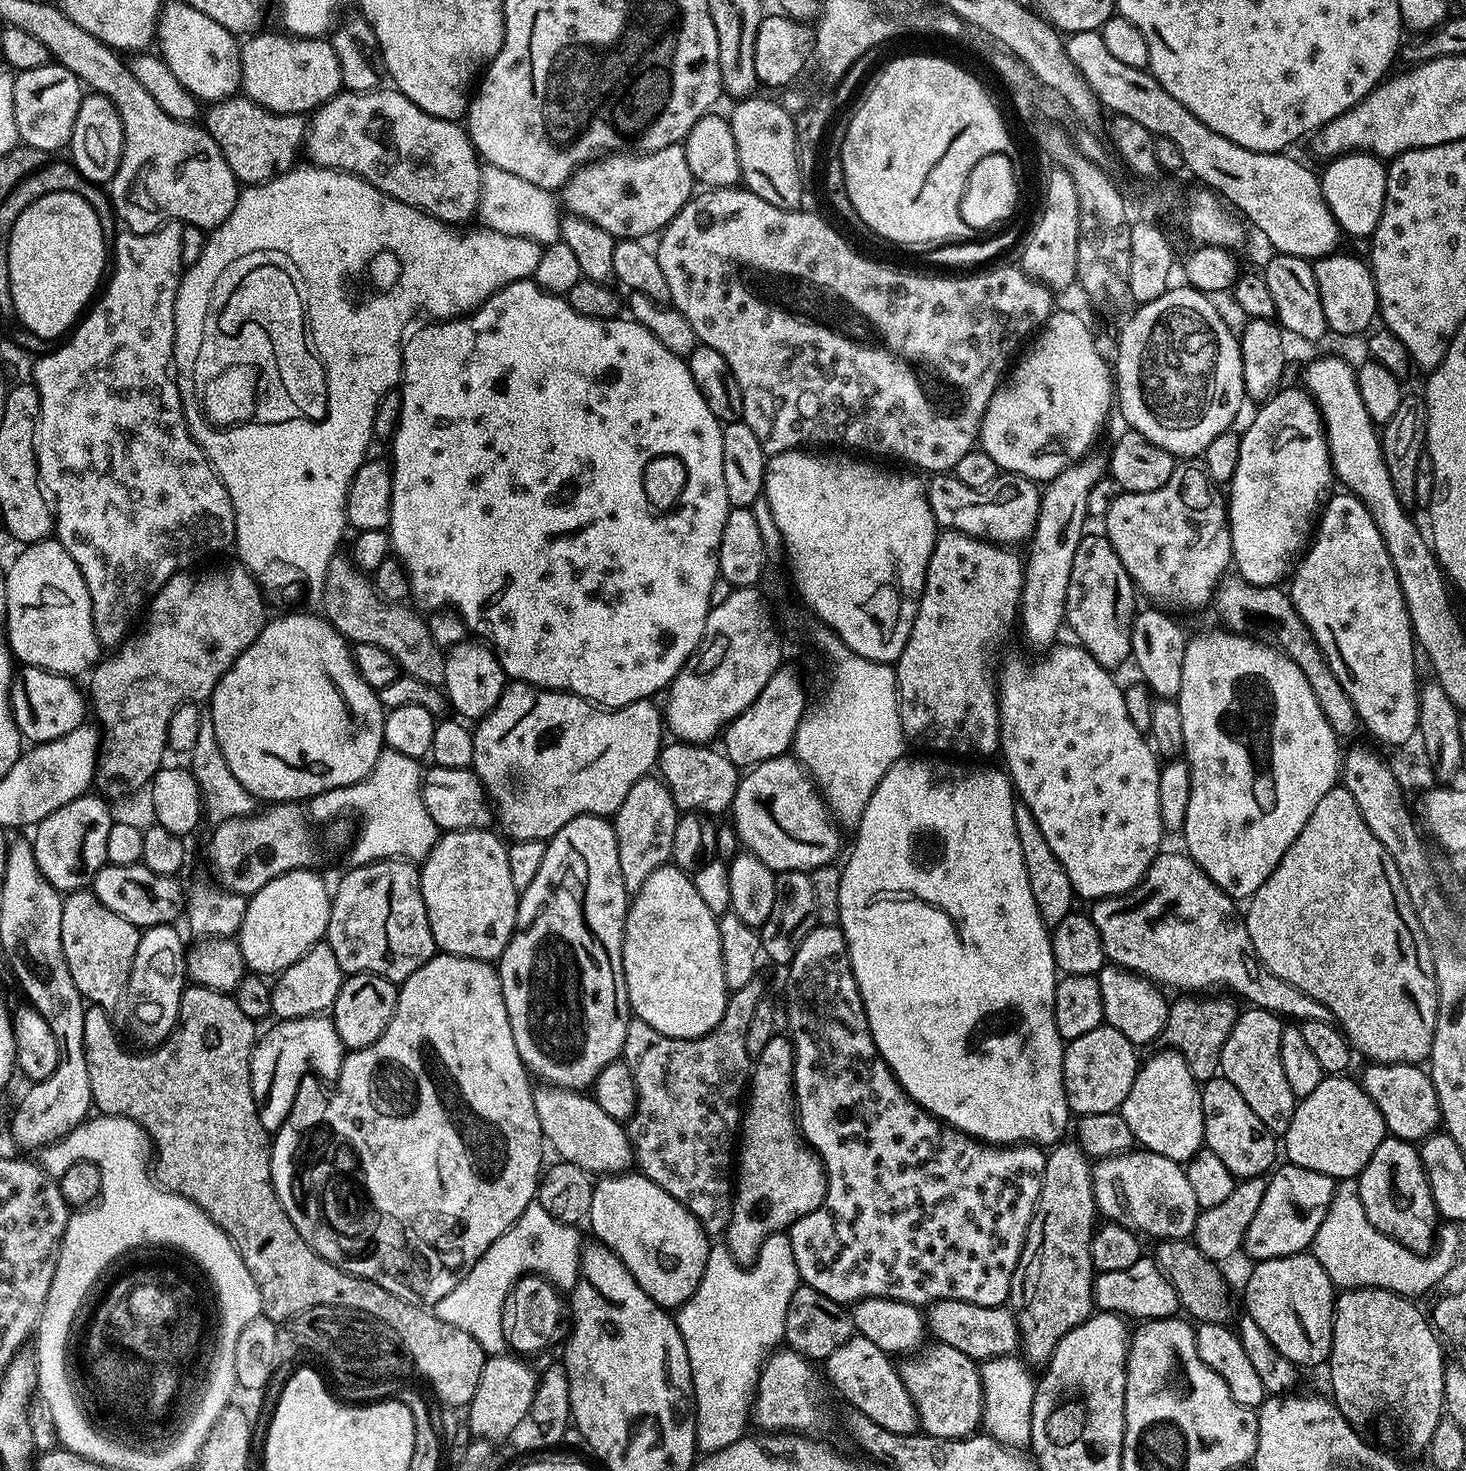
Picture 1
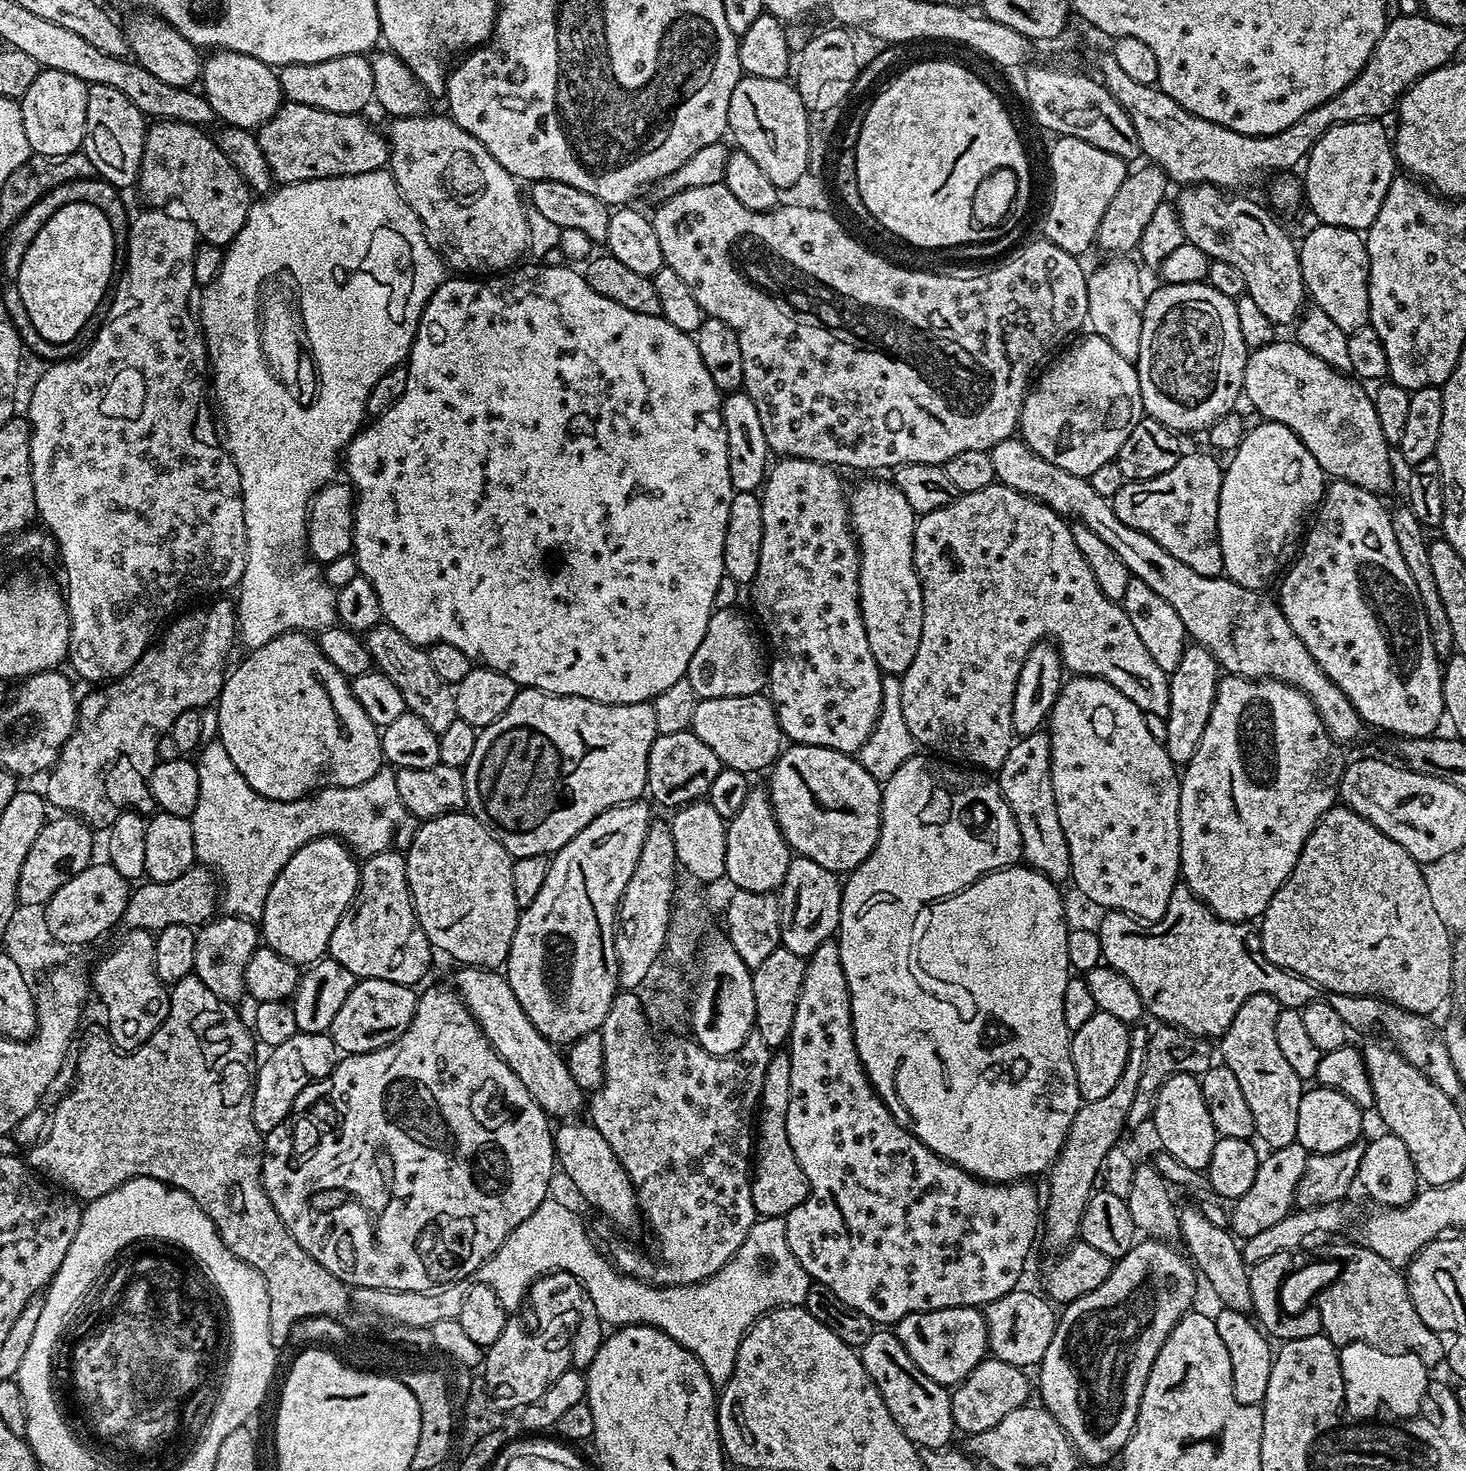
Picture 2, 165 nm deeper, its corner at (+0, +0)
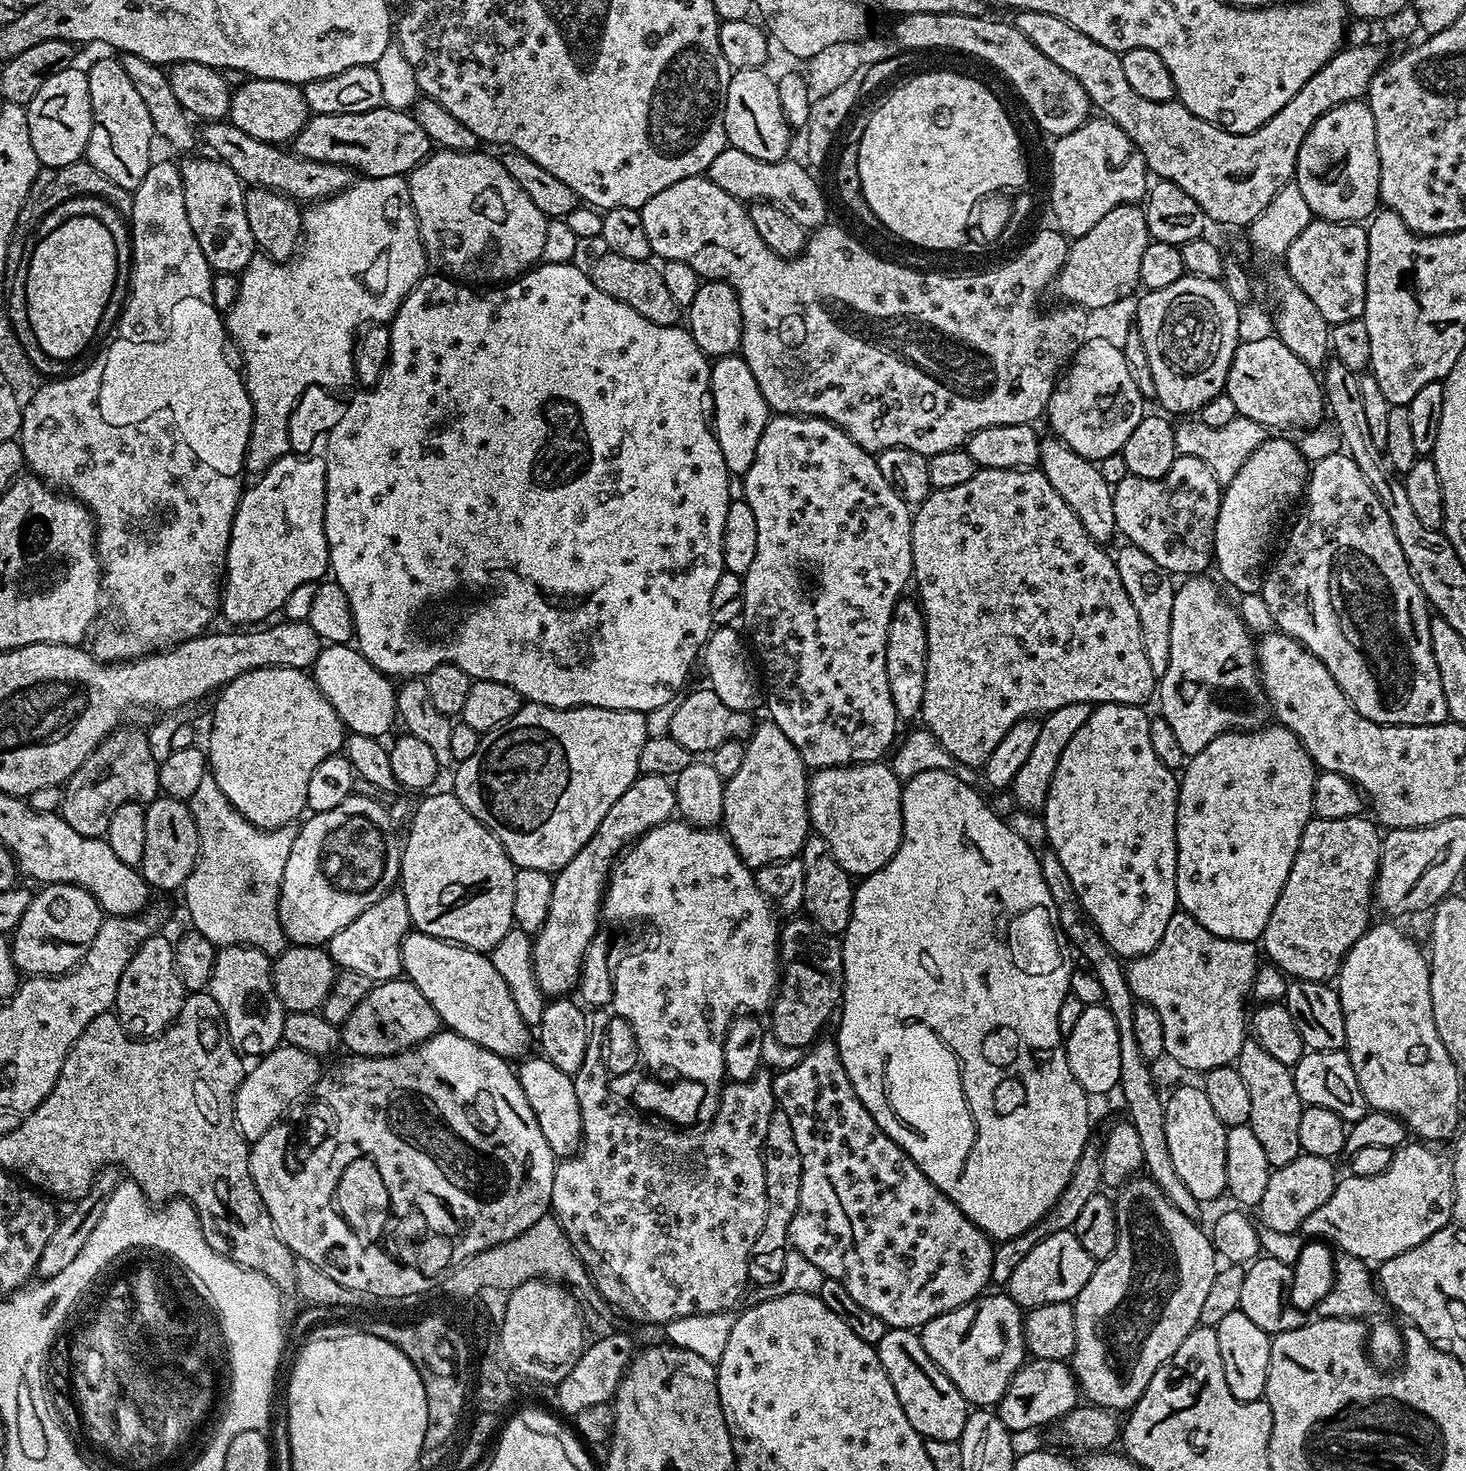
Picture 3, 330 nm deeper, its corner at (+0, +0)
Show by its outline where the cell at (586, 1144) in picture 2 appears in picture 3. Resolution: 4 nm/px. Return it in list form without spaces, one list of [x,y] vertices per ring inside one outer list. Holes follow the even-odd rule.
[[[543,1054],[535,1055],[529,1055],[519,1061],[521,1064],[520,1068],[518,1064],[518,1075],[522,1094],[526,1094],[526,1102],[530,1102],[530,1110],[534,1110],[534,1118],[538,1118],[542,1138],[546,1138],[546,1146],[550,1146],[552,1155],[557,1158],[575,1156],[580,1151],[584,1135],[578,1094],[574,1094],[574,1082],[572,1077],[558,1070],[558,1066],[554,1066],[554,1062],[547,1060]]]

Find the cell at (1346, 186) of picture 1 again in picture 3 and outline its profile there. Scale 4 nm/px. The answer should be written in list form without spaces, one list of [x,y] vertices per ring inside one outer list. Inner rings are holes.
[[[1363,99],[1351,100],[1330,109],[1314,122],[1310,134],[1298,150],[1294,183],[1306,197],[1313,217],[1341,222],[1364,222],[1380,204],[1380,171],[1378,170],[1378,138],[1374,134],[1374,114]]]

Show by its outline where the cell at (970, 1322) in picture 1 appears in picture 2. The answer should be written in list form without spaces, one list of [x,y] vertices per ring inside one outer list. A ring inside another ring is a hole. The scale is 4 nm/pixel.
[[[1017,1290],[998,1298],[986,1308],[988,1347],[991,1355],[1015,1368],[1028,1370],[1031,1369],[1031,1364],[1032,1367],[1039,1365],[1046,1354],[1046,1346],[1050,1346],[1050,1338],[1054,1338],[1057,1309],[1037,1292]]]

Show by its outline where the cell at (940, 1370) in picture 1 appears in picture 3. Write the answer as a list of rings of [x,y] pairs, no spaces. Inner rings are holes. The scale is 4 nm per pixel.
[[[1029,1359],[1016,1371],[1012,1381],[1006,1386],[998,1405],[1000,1420],[1009,1432],[1019,1434],[1043,1424],[1058,1422],[1078,1404],[1078,1385],[1071,1367],[1063,1360]],[[1077,1396],[1077,1400],[1076,1400]]]

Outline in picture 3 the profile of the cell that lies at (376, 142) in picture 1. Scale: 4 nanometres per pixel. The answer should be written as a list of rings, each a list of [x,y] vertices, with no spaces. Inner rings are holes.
[[[436,150],[407,173],[406,179],[412,209],[416,212],[420,227],[420,240],[424,243],[424,255],[449,277],[461,282],[511,282],[517,276],[524,275],[543,257],[549,217],[538,210],[534,202],[530,202],[530,194],[526,194],[526,190],[522,190],[522,186],[518,186],[510,174],[506,174],[495,155],[487,156],[484,150]]]

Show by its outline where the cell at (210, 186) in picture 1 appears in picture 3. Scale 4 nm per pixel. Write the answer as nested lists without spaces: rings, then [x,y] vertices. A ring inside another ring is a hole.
[[[209,158],[200,164],[200,168],[181,167],[182,186],[186,198],[186,218],[190,218],[190,230],[206,254],[206,262],[213,273],[241,273],[246,265],[257,255],[258,247],[250,232],[249,219],[246,218],[246,207],[243,202],[245,185],[230,168],[217,158]]]

